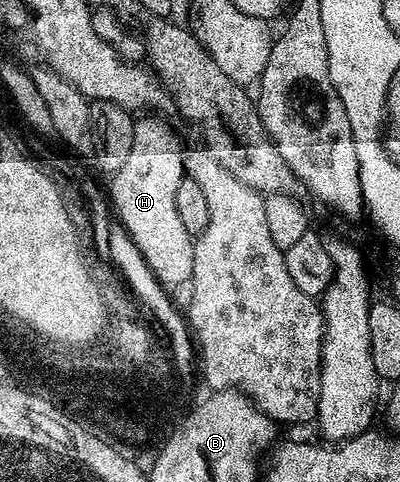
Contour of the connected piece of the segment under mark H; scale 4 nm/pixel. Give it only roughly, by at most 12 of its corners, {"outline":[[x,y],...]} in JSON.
{"outline":[[135,118],[110,175],[114,217],[164,288],[189,282],[195,238],[177,216],[185,149]]}

